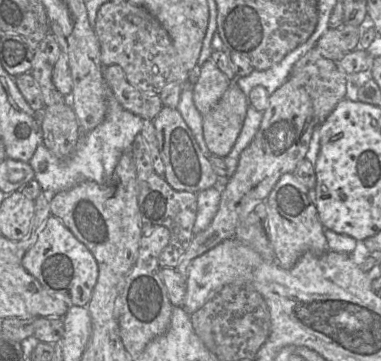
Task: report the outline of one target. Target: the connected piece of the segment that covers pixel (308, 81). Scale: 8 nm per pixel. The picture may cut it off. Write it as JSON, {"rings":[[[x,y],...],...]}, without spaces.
{"rings":[[[316,47],[294,64],[288,80],[307,91],[316,126],[346,97],[346,74],[339,68],[338,62],[323,57]]]}

